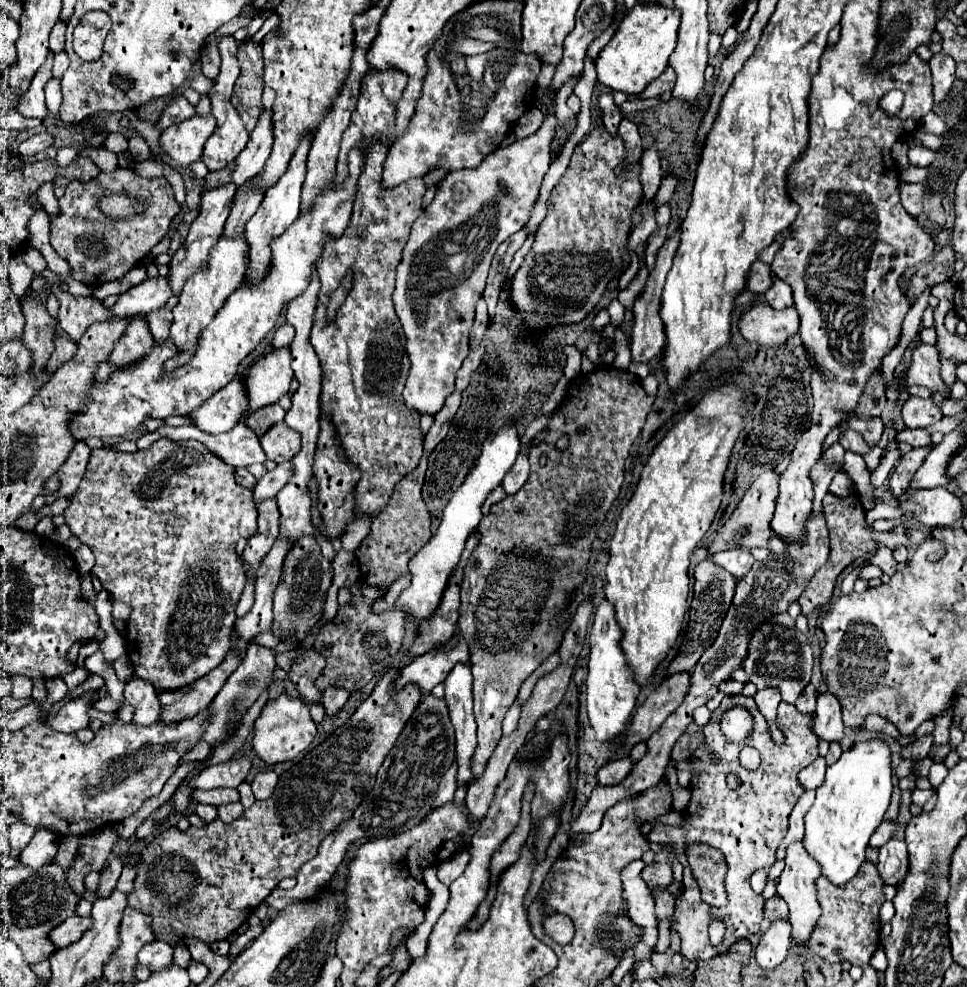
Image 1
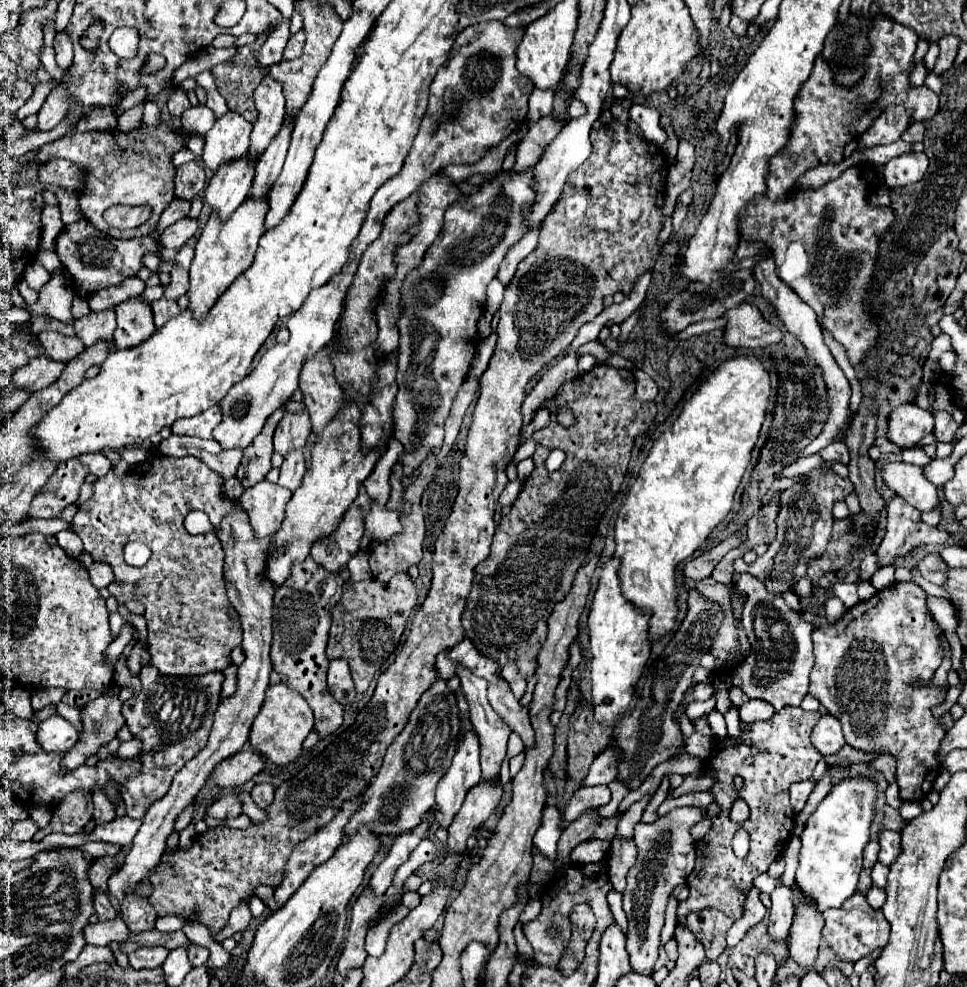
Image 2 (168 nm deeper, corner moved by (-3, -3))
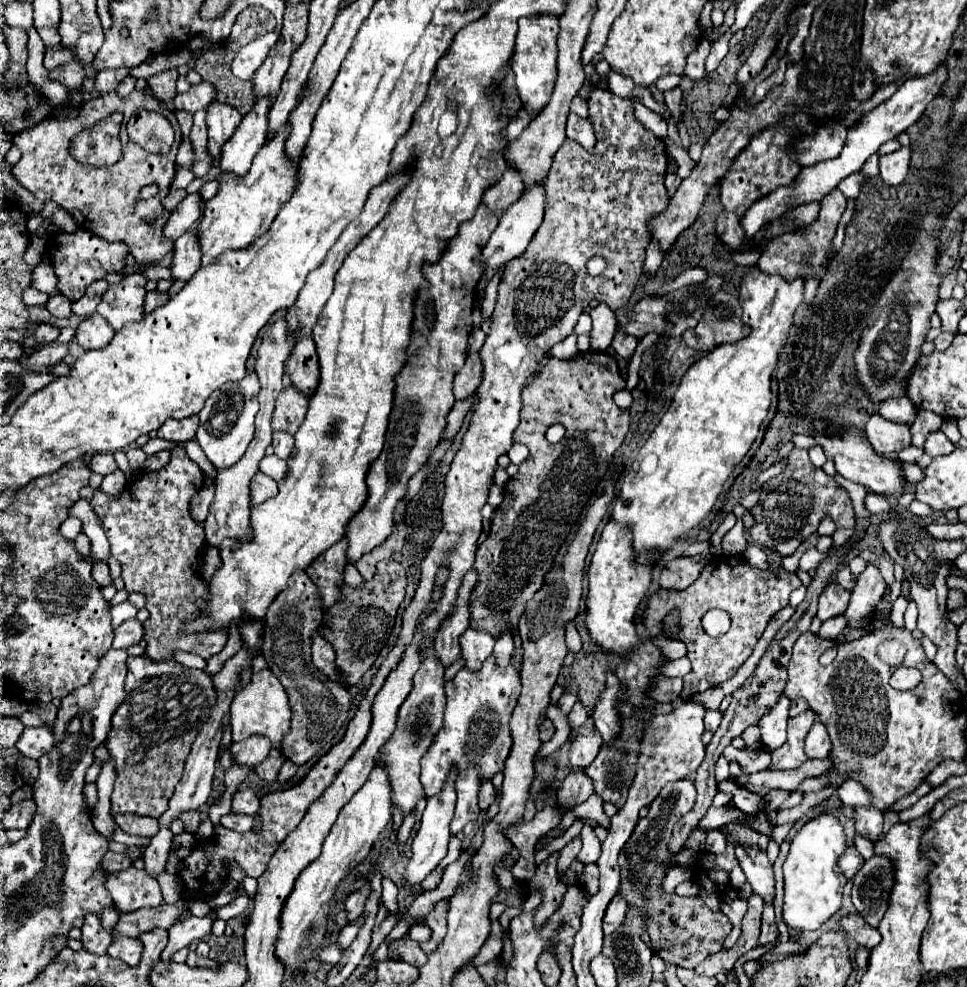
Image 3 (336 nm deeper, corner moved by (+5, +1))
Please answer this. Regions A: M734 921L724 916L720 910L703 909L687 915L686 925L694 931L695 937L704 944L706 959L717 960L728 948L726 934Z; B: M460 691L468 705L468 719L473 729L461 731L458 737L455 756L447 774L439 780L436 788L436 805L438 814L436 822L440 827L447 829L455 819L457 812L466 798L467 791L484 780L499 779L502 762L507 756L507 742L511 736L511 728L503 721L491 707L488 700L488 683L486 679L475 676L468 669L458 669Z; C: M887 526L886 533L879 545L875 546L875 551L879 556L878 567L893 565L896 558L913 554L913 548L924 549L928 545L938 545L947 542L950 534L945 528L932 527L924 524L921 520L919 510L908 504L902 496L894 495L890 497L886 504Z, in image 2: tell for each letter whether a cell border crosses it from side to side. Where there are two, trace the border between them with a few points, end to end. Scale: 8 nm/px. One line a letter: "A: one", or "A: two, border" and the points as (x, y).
A: one
B: two, border (474, 728), (479, 744), (482, 778)
C: one

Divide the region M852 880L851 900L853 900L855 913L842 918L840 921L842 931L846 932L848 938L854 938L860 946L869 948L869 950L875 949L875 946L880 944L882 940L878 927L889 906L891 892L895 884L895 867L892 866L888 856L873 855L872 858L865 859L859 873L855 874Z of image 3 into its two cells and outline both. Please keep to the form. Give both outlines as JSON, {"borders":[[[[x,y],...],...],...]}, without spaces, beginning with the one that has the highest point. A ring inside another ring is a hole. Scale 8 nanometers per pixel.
{"borders":[[[[884,855],[865,859],[859,873],[852,878],[851,900],[855,913],[867,922],[870,929],[878,929],[887,913],[895,884],[895,867]]],[[[856,913],[843,917],[840,924],[842,924],[842,931],[846,932],[848,938],[854,938],[857,944],[869,948],[869,950],[875,949],[875,946],[880,944],[882,940],[878,929],[870,929],[867,922],[862,921],[862,918]]]]}

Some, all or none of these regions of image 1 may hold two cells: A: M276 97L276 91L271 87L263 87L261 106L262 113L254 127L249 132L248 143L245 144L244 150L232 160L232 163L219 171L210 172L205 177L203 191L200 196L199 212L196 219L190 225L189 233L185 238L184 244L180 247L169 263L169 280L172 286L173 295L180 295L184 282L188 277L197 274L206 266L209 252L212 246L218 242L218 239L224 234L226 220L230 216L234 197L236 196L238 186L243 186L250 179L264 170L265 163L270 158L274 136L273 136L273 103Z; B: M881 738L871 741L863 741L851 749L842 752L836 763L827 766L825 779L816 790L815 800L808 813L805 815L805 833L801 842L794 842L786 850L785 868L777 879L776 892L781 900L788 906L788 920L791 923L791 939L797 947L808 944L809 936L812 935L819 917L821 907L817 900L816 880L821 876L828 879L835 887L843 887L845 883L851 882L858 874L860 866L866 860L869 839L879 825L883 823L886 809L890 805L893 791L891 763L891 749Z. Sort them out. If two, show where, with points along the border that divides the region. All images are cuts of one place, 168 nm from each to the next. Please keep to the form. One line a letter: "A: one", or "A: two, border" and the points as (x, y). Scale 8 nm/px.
A: two, border (237, 186), (231, 182), (224, 182), (203, 190)
B: two, border (802, 842), (803, 848), (819, 864), (819, 873), (821, 875)

